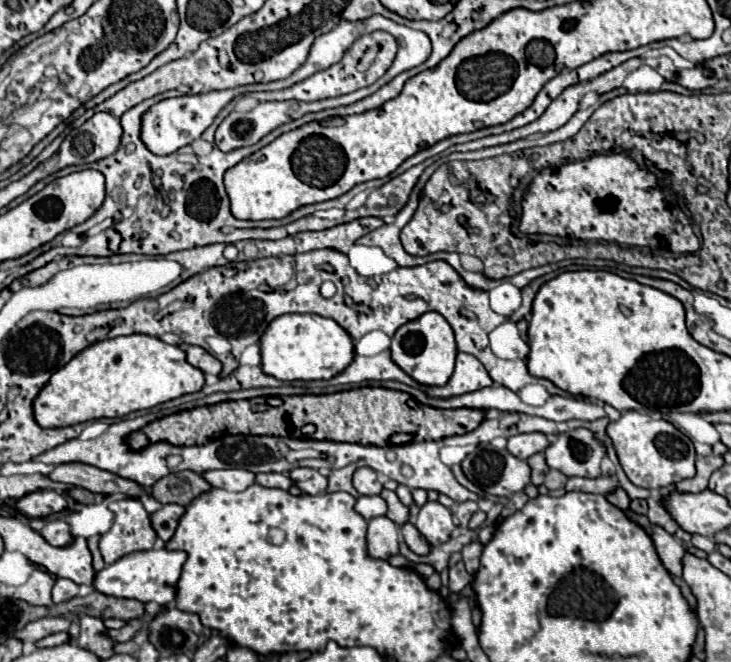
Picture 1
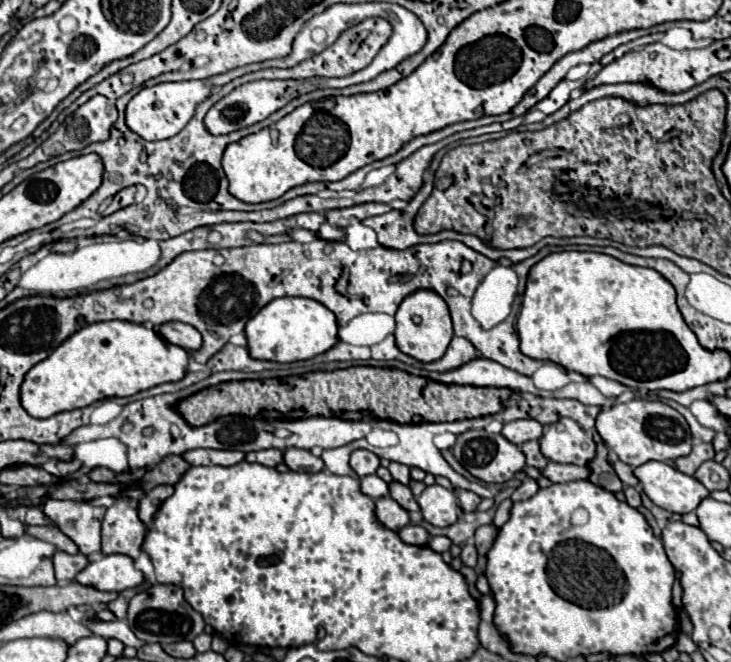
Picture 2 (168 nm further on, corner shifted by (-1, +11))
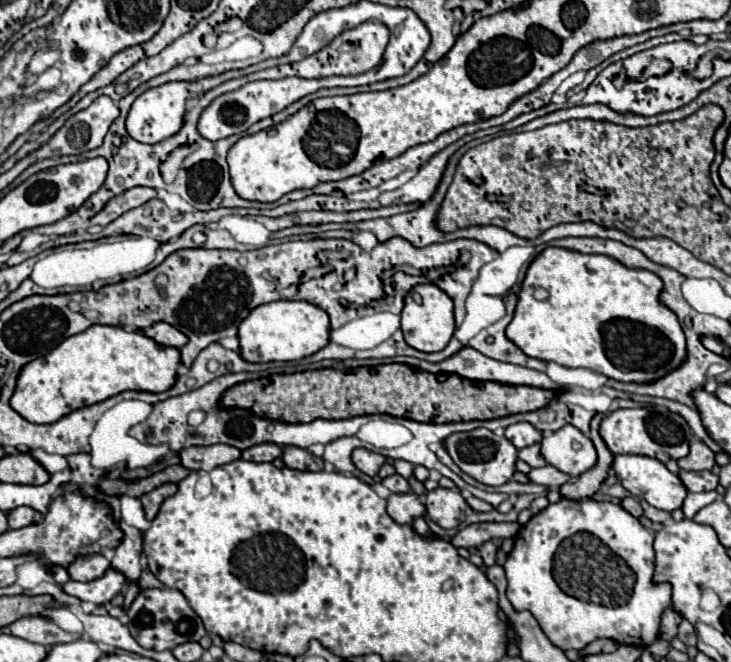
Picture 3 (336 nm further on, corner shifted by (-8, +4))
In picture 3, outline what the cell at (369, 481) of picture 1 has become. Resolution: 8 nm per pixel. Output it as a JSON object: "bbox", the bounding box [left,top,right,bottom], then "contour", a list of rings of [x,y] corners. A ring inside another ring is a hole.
{"bbox":[353,448,385,476],"contour":[[[355,448],[355,452],[353,452],[353,464],[369,476],[375,476],[383,462],[385,462],[385,456],[379,452],[371,452],[365,448]]]}

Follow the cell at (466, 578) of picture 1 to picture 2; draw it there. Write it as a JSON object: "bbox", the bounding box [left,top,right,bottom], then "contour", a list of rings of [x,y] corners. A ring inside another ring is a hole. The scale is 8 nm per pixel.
{"bbox":[460,541,478,567],"contour":[[[468,541],[464,547],[462,547],[462,553],[460,553],[460,559],[464,565],[468,567],[474,567],[476,565],[476,559],[478,559],[478,553],[476,553],[476,547],[472,541]]]}

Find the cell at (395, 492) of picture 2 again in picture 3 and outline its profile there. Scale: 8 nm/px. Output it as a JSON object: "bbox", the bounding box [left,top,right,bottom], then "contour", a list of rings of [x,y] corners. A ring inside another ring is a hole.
{"bbox":[381,472,411,492],"contour":[[[395,472],[393,476],[383,478],[381,484],[383,484],[385,488],[389,488],[391,492],[409,492],[409,490],[411,490],[409,484],[407,484],[407,480],[405,480],[401,474],[397,474],[397,472]]]}

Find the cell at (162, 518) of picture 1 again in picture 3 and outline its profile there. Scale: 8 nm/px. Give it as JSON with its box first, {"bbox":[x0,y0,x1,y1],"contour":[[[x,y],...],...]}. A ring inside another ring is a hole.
{"bbox":[141,484,177,520],"contour":[[[163,484],[163,486],[159,486],[159,488],[155,488],[155,490],[147,492],[147,494],[143,494],[141,496],[141,504],[143,504],[147,520],[153,520],[157,516],[157,512],[159,512],[163,500],[169,498],[169,496],[173,496],[175,492],[177,492],[177,484]]]}

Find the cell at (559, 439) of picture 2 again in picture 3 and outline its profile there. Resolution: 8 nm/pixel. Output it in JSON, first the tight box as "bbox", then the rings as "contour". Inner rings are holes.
{"bbox":[541,424,597,483],"contour":[[[571,424],[547,432],[541,440],[541,454],[551,466],[571,476],[568,483],[575,482],[597,460],[593,442]]]}

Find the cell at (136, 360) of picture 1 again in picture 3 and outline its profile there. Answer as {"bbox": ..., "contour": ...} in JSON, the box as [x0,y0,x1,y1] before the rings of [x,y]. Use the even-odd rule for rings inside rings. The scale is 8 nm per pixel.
{"bbox":[9,326,179,424],"contour":[[[89,326],[65,338],[47,356],[25,364],[19,370],[9,404],[29,422],[51,424],[77,408],[103,402],[123,390],[165,392],[175,384],[179,364],[177,348],[161,346],[143,332],[125,332],[117,326]]]}

